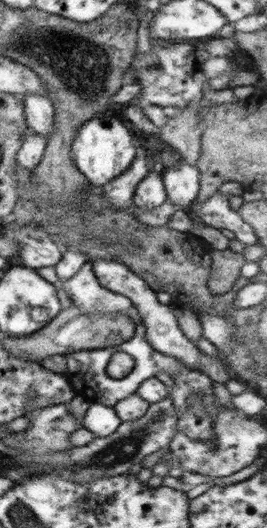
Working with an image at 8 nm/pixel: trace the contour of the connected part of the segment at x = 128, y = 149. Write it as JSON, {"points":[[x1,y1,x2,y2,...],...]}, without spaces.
{"points":[[110,112,86,120,77,129,70,150,70,157,90,185,102,188,107,185,108,181,123,174,123,171,131,166,140,151,134,146,136,137,130,133,132,132,130,132,129,125,121,119,120,114,110,116]]}

